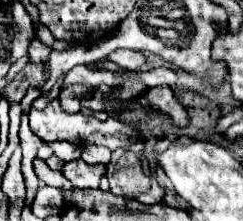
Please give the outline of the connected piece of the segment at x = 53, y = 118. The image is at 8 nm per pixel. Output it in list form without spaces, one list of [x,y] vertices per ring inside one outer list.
[[[53,99],[45,109],[29,111],[31,131],[45,141],[67,141],[81,147],[81,131],[87,129],[87,117],[83,113],[67,113],[59,99]]]

